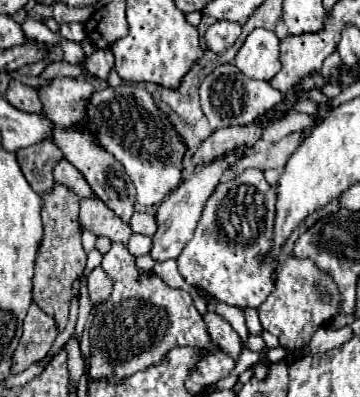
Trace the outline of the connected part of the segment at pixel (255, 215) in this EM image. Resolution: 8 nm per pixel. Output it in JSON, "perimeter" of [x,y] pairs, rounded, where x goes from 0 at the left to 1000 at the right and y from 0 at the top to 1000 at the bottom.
{"perimeter":[[[714,423],[614,458],[575,504],[536,599],[492,650],[503,695],[625,766],[664,776],[714,776],[731,766],[764,730],[758,690],[775,675],[775,645],[753,640],[764,504],[769,489]]]}

